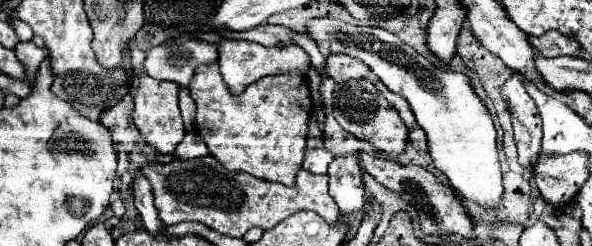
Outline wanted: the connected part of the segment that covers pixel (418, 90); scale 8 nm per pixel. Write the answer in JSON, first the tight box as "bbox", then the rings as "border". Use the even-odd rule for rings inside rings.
{"bbox":[307,18,503,208],"border":[[[315,18],[307,22],[307,30],[315,42],[327,42],[331,52],[363,60],[391,92],[409,102],[417,124],[427,134],[427,146],[435,168],[447,176],[449,184],[461,198],[473,200],[485,208],[501,206],[503,184],[501,164],[497,158],[497,132],[487,106],[475,94],[467,74],[433,66],[423,54],[415,52],[395,34],[381,28],[351,26],[341,20]]]}

